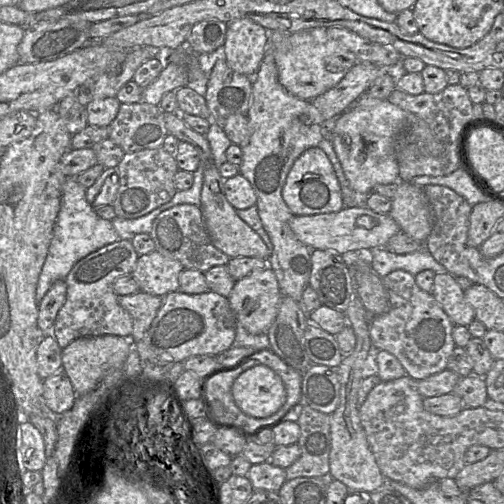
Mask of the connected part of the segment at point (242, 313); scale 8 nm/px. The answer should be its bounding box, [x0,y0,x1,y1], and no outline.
[228,267,282,334]

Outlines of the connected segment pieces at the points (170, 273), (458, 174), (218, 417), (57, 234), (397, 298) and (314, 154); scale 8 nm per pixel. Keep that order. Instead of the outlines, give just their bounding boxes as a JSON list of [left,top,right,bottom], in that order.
[[131,250,184,297],[411,167,489,206],[206,359,278,434],[36,178,120,313],[369,270,456,380],[282,147,344,215]]

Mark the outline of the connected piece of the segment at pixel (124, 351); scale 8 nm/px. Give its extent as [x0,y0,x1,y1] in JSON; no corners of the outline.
[62,335,134,398]

